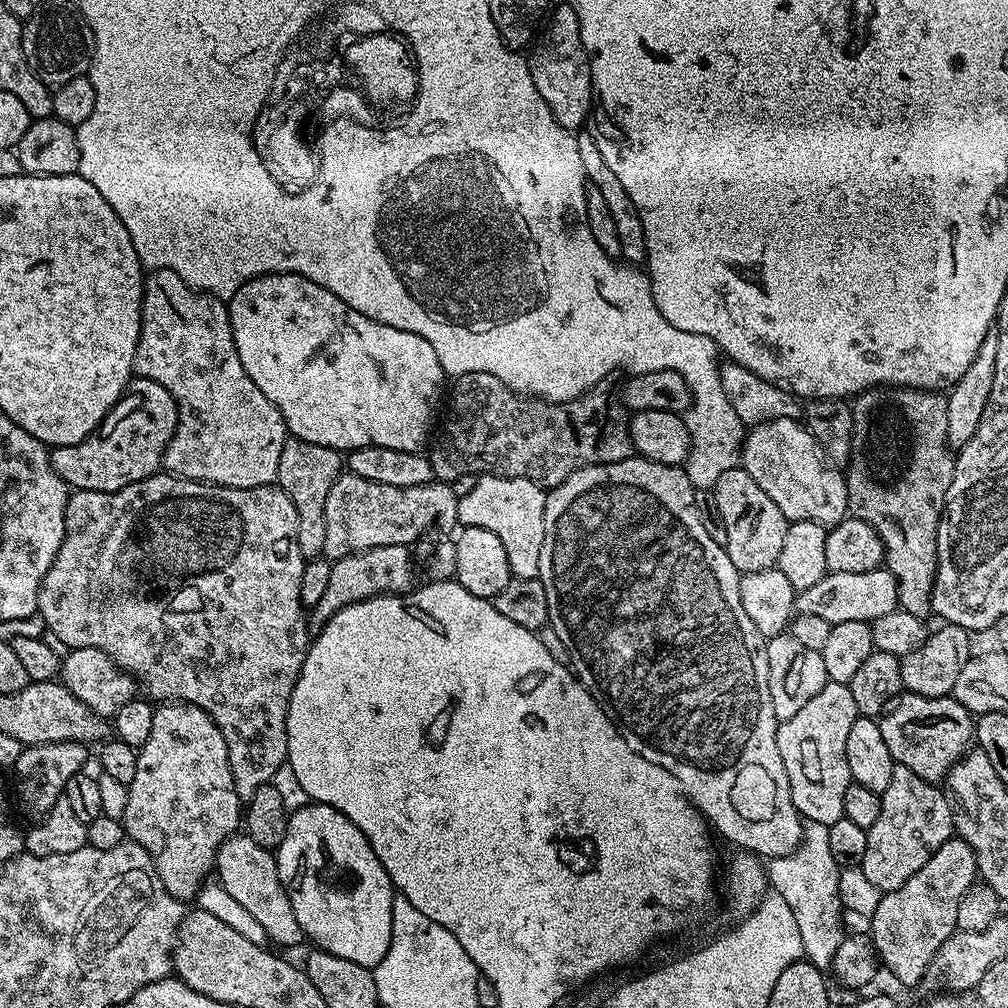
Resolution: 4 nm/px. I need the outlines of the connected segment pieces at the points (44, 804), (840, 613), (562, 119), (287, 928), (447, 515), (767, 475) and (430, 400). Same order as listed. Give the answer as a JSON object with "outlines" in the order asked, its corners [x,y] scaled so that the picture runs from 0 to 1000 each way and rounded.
{"outlines":[[[[56,735],[53,738],[27,739],[21,741],[18,748],[18,756],[13,758],[10,763],[10,769],[16,773],[16,794],[14,790],[14,798],[20,801],[20,806],[26,813],[32,813],[28,815],[39,815],[44,813],[46,808],[50,808],[50,800],[54,800],[54,796],[58,791],[63,788],[65,776],[69,776],[69,772],[73,772],[73,768],[77,768],[84,761],[83,757],[87,754],[88,743],[82,738],[75,738],[73,735]]],[[[880,563],[859,565],[859,569],[831,569],[822,567],[815,577],[790,589],[790,607],[795,611],[808,609],[824,619],[835,617],[864,617],[875,613],[875,609],[890,606],[893,594],[889,571]]],[[[556,2],[556,5],[551,8],[552,5],[547,9],[542,27],[535,33],[527,49],[528,56],[523,57],[524,68],[530,77],[530,85],[534,85],[534,93],[538,93],[542,105],[546,105],[546,113],[550,113],[550,117],[558,126],[575,129],[584,122],[589,102],[585,62],[577,46],[573,14],[563,2]]],[[[231,827],[220,835],[214,848],[212,865],[224,887],[233,891],[259,917],[271,938],[274,936],[282,940],[290,940],[293,937],[303,936],[304,930],[300,919],[296,919],[292,899],[288,899],[288,891],[276,871],[271,842],[256,839],[256,835],[244,827]]],[[[339,470],[323,490],[320,551],[326,557],[331,557],[371,542],[408,542],[428,525],[425,524],[428,520],[436,516],[438,523],[451,525],[454,520],[453,495],[444,478],[430,478],[419,482],[383,482],[363,474]]],[[[760,417],[741,426],[732,445],[732,460],[760,486],[783,518],[812,518],[823,525],[842,511],[838,469],[822,456],[794,417]]],[[[270,270],[267,274],[251,274],[248,280],[241,282],[230,297],[225,299],[226,314],[230,320],[230,330],[232,331],[232,343],[236,343],[236,355],[248,371],[252,383],[272,399],[272,403],[280,411],[282,424],[293,436],[312,438],[315,442],[323,442],[334,446],[348,446],[359,442],[383,442],[387,446],[403,446],[404,448],[418,447],[426,439],[425,428],[429,425],[429,412],[433,409],[433,404],[438,404],[437,388],[440,385],[442,370],[435,359],[435,351],[423,335],[419,335],[410,329],[395,327],[391,323],[376,321],[374,317],[363,315],[355,312],[339,296],[327,292],[319,284],[308,280],[303,274],[293,274],[290,270]]]]}

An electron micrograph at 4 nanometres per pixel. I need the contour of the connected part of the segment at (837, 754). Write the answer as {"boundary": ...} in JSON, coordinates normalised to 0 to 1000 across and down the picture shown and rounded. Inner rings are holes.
{"boundary":[[[823,677],[788,712],[771,717],[772,748],[776,748],[776,760],[780,760],[784,792],[801,815],[823,818],[837,813],[835,795],[839,780],[847,777],[839,756],[839,732],[850,709],[847,688],[843,688],[841,681]]]}

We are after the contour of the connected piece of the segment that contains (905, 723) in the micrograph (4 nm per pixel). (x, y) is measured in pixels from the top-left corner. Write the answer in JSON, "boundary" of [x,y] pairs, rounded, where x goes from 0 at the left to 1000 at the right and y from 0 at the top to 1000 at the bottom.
{"boundary":[[[897,687],[872,711],[871,717],[886,755],[899,760],[899,764],[907,764],[911,772],[928,779],[939,771],[961,741],[959,738],[963,739],[966,734],[966,710],[944,688],[919,692]]]}

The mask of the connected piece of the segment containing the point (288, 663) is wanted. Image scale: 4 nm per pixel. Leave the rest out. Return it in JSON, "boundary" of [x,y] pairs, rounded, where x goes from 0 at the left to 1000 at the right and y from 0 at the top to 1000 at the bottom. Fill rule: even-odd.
{"boundary":[[[156,470],[141,478],[121,482],[121,486],[116,488],[75,486],[67,493],[63,537],[46,573],[42,573],[36,605],[39,614],[44,614],[45,621],[64,639],[64,644],[101,645],[122,667],[128,667],[137,676],[144,691],[155,696],[191,698],[204,704],[216,720],[220,732],[224,732],[228,764],[232,768],[232,784],[240,796],[245,796],[252,792],[252,787],[259,780],[270,777],[272,768],[286,753],[284,704],[288,700],[288,688],[300,665],[308,638],[304,600],[298,596],[300,565],[304,559],[304,552],[298,549],[298,532],[300,525],[296,522],[296,506],[292,506],[292,498],[277,482],[222,484],[219,480],[203,480],[197,476],[184,476],[181,472]]]}

